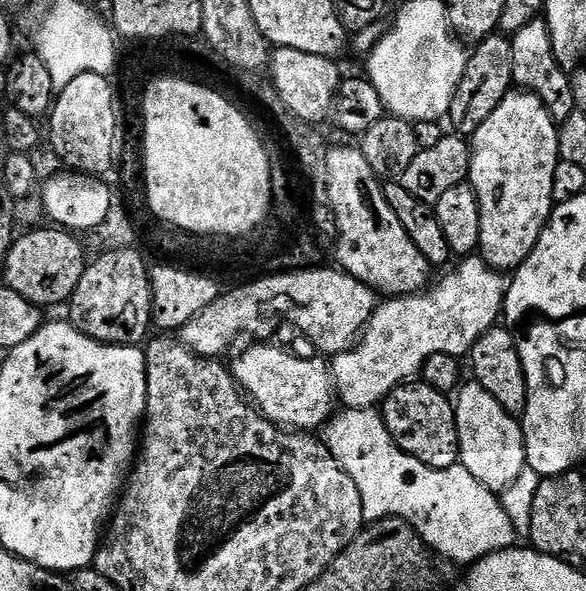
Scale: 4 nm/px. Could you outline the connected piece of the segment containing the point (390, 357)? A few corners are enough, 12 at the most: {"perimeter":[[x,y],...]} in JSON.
{"perimeter":[[466,256],[438,287],[375,305],[329,363],[377,407],[432,356],[469,355],[507,279]]}

